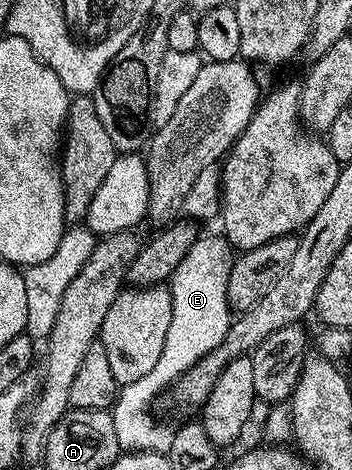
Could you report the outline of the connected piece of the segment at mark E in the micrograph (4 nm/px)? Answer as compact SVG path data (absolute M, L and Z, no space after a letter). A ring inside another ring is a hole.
M199 236L171 274L169 289L173 300L173 321L169 323L169 336L165 336L165 348L161 348L161 356L157 359L153 372L122 387L115 395L115 405L110 409L113 432L117 432L120 451L152 450L154 454L166 454L173 444L175 430L172 427L155 426L155 418L151 415L151 401L155 394L182 378L204 356L213 352L213 348L217 348L221 340L225 340L233 321L232 311L227 304L227 281L232 261L233 247L226 238Z

